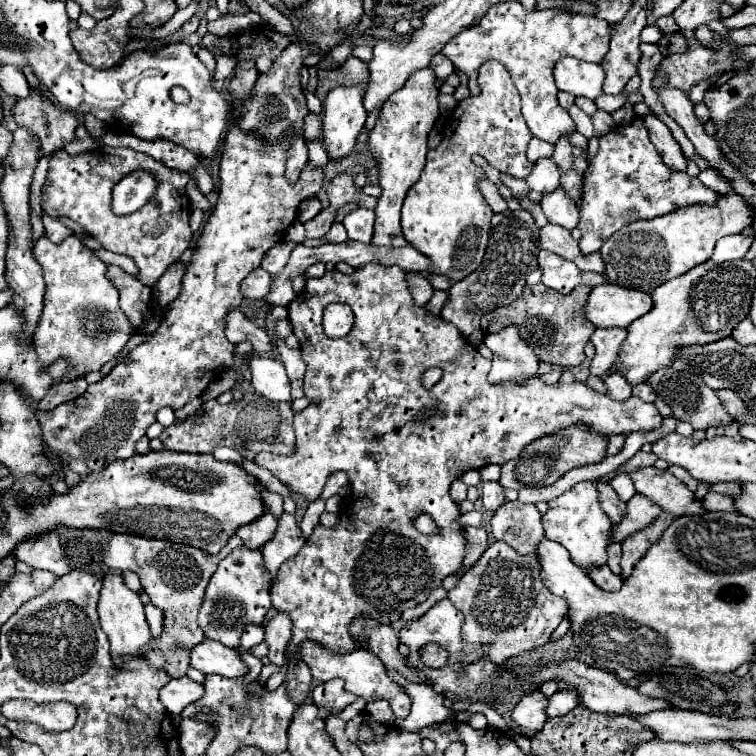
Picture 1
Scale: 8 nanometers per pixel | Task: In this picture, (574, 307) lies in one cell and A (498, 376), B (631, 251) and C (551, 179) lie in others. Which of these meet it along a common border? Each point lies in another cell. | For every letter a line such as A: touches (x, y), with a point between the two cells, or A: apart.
A: touches (521, 334)
B: apart
C: apart

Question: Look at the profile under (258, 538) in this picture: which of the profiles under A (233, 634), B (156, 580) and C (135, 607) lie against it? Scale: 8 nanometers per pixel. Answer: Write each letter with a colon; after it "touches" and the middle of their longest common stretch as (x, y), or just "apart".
A: touches (250, 548)
B: touches (240, 537)
C: apart

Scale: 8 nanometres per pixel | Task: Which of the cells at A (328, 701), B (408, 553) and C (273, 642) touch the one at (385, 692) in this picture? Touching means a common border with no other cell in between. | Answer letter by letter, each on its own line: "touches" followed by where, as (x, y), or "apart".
A: touches (343, 685)
B: touches (324, 645)
C: touches (284, 651)

